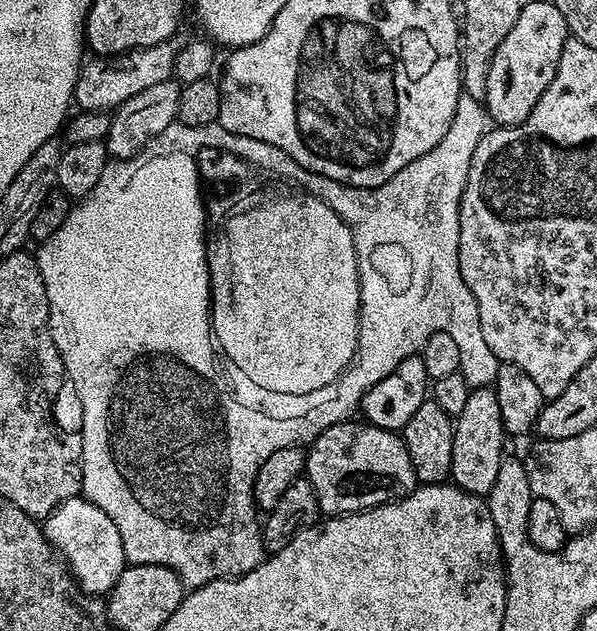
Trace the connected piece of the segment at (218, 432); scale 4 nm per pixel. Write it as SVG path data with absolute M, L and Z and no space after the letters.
M175 122L168 125L129 160L107 163L100 182L96 182L89 194L71 207L60 230L41 241L36 251L38 269L48 294L52 338L56 342L56 350L60 350L62 355L69 383L77 386L85 403L86 461L82 471L81 495L100 506L100 510L112 518L116 530L120 530L120 542L124 542L127 565L155 564L171 568L190 590L219 578L243 576L262 563L267 550L262 544L260 509L254 503L254 483L260 466L264 466L264 458L268 458L268 454L278 448L293 448L315 440L326 429L322 418L316 422L316 426L264 426L260 430L264 434L252 434L258 432L252 430L252 411L231 398L222 385L221 374L214 369L214 360L210 360L210 340L206 340L206 264L202 264L202 211L198 208L198 195L194 193L194 160L190 160L188 152L194 153L197 144L218 144L218 140L234 140L234 134L221 128L217 122L208 125Z

